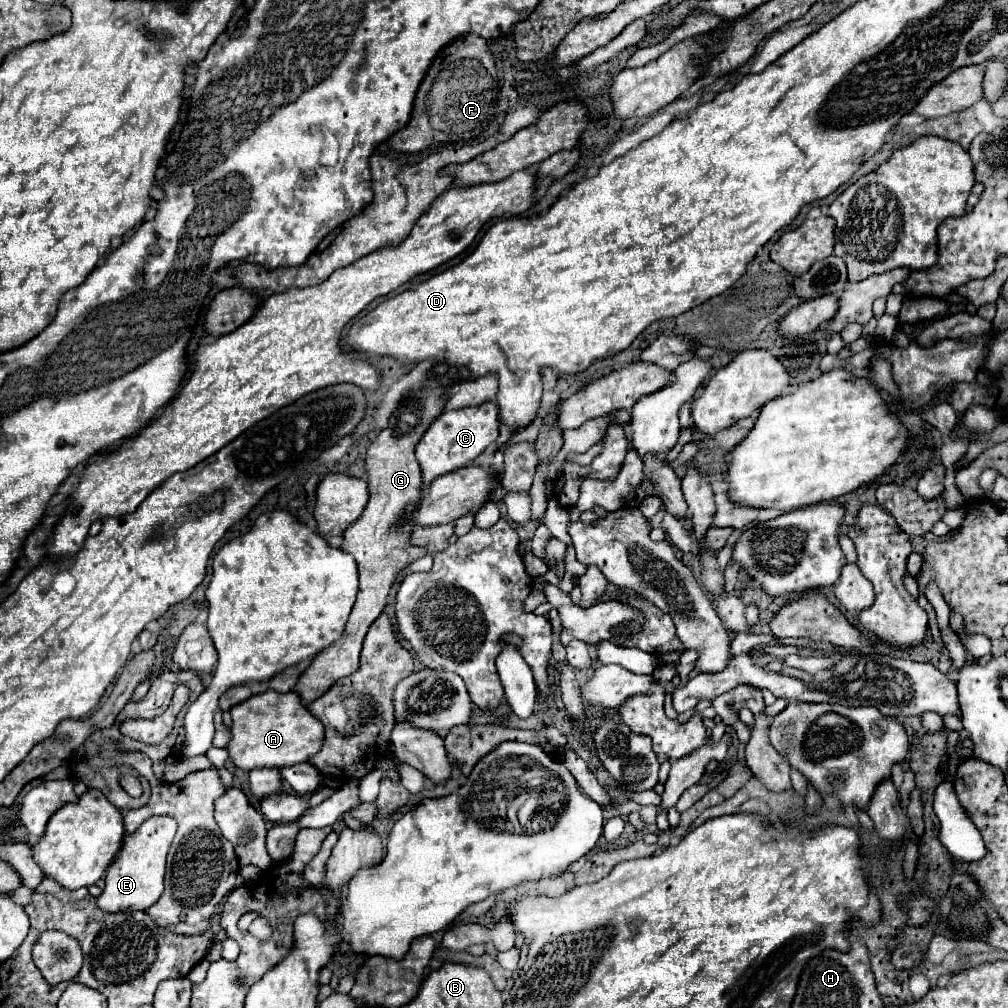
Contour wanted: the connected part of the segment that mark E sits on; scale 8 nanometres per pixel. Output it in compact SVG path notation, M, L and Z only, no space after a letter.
M154 816L146 820L136 834L124 838L124 846L106 872L106 886L98 896L98 906L104 912L136 912L148 910L164 890L166 854L176 834L176 820L168 816Z

